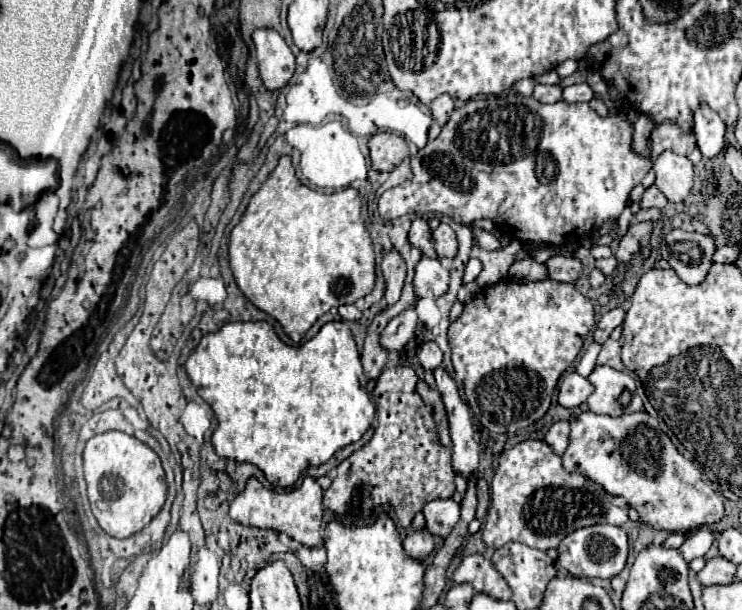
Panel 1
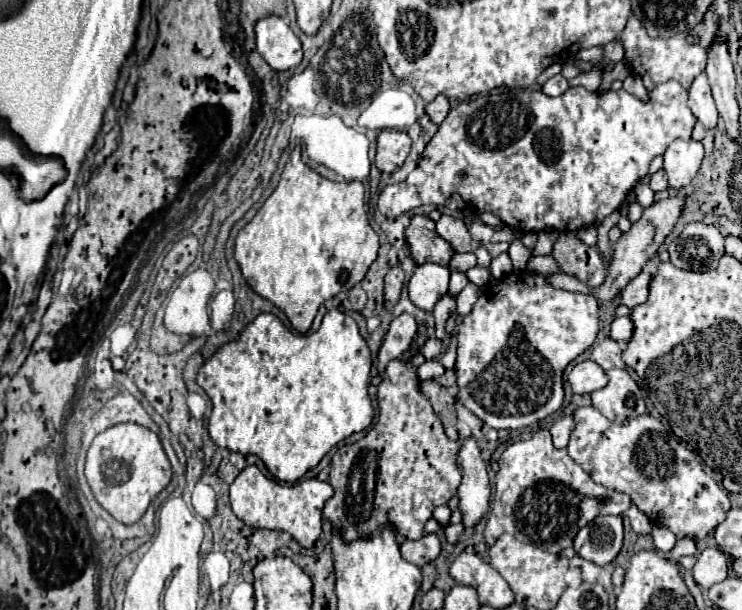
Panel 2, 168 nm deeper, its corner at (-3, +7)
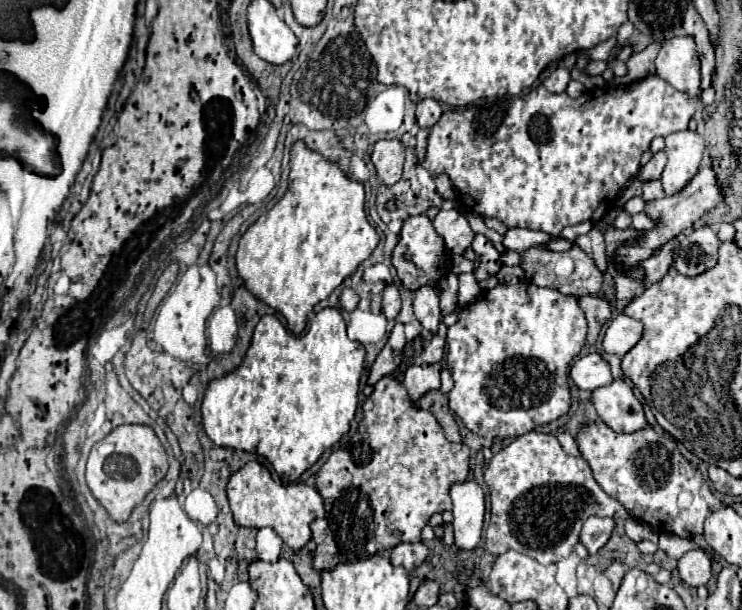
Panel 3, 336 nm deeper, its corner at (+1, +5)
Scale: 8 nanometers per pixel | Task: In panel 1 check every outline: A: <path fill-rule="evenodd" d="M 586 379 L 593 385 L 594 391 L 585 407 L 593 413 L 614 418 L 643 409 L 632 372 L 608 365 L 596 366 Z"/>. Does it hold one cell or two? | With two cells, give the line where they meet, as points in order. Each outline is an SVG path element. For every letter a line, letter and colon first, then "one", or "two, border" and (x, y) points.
A: one

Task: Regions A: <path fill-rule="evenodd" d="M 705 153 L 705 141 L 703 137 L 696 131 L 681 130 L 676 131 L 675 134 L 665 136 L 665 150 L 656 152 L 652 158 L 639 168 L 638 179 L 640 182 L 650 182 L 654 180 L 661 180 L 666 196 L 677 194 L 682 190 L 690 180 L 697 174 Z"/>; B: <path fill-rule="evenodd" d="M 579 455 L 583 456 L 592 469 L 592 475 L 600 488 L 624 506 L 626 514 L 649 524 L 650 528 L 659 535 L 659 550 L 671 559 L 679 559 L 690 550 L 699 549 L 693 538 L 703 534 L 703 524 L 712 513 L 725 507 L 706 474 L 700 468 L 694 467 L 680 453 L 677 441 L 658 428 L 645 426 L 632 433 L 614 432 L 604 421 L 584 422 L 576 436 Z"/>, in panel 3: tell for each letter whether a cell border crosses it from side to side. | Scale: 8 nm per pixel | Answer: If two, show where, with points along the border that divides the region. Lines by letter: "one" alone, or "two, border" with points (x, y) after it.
A: two, border (663, 150), (666, 161), (661, 171), (660, 179)
B: two, border (659, 535), (661, 533), (675, 533), (681, 537), (692, 539)

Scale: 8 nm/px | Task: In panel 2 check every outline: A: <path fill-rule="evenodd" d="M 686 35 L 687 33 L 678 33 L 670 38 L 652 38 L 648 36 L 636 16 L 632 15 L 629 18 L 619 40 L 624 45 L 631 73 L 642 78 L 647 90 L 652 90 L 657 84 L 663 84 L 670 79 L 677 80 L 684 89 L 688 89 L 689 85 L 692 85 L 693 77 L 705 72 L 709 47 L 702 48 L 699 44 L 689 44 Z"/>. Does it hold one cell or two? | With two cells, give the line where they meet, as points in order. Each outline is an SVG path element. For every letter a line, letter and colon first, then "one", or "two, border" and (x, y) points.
A: one

